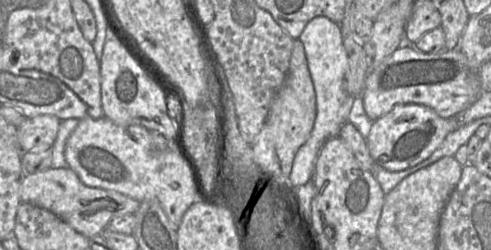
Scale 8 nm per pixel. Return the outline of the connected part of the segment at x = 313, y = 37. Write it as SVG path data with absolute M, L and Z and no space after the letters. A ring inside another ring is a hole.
M325 16L314 17L307 23L298 39L304 45L308 69L314 85L316 94L316 118L309 138L295 154L292 169L288 178L288 182L292 187L304 185L311 178L314 161L316 160L321 147L327 139L338 136L340 128L348 121L348 115L355 99L355 97L349 95L344 90L344 77L348 68L348 56L343 45L340 24L333 22Z

